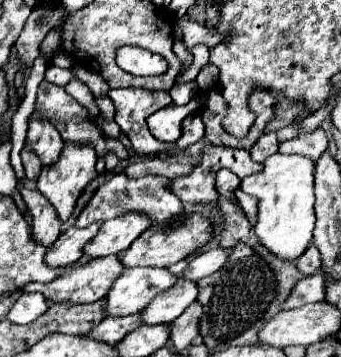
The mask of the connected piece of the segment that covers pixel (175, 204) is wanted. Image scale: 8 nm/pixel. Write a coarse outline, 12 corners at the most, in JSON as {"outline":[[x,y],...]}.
{"outline":[[123,172],[95,190],[77,228],[145,212],[165,226],[183,202],[163,176],[133,180]]}

